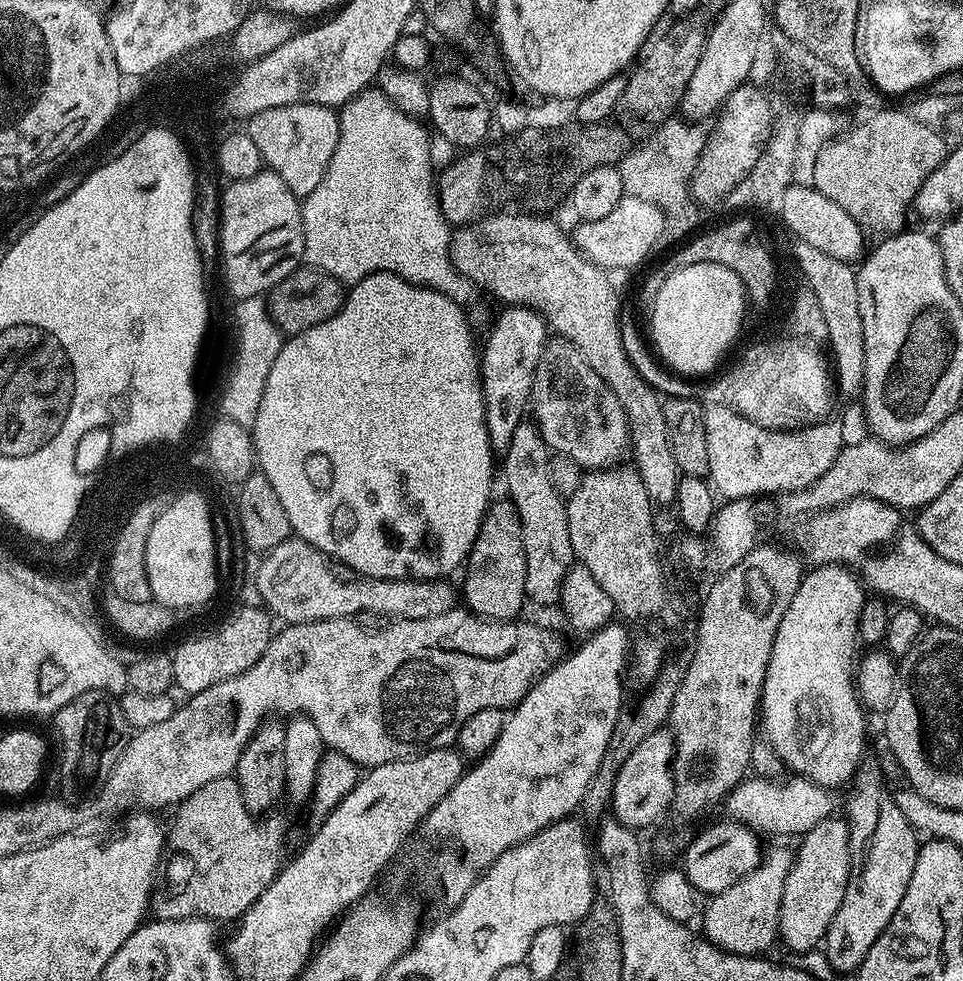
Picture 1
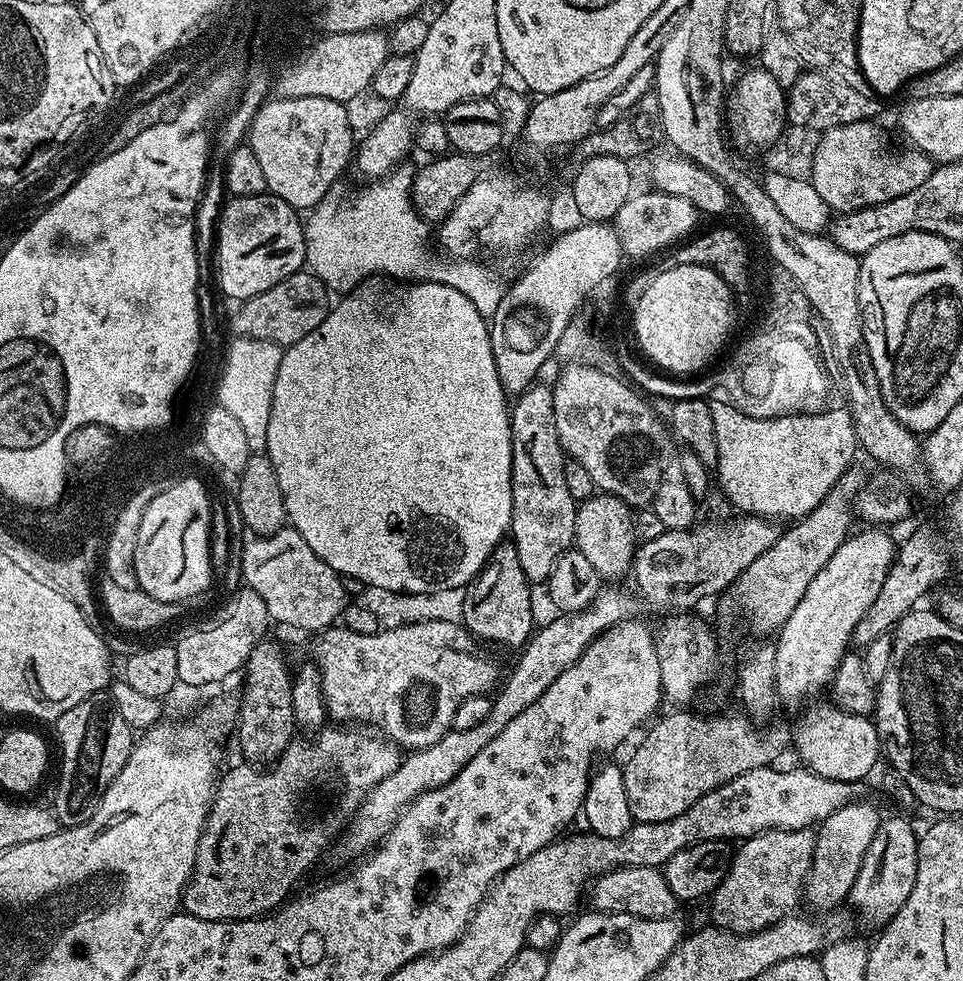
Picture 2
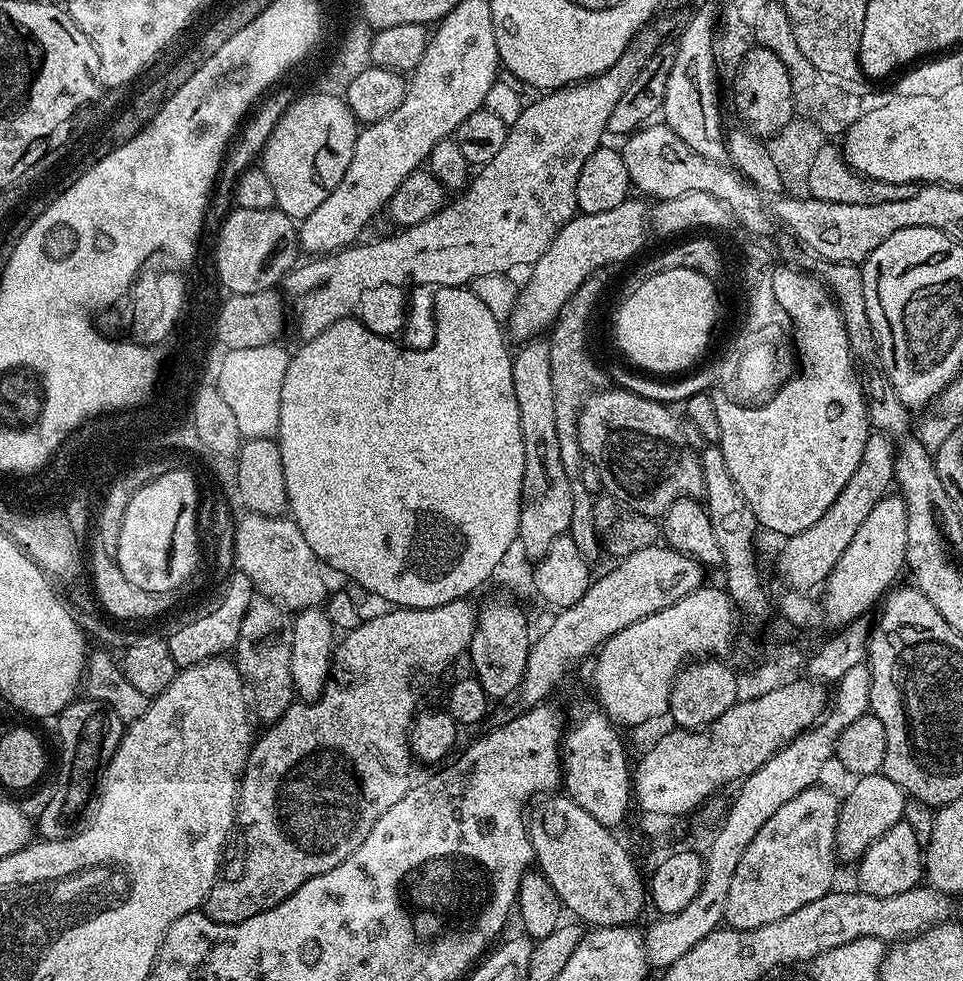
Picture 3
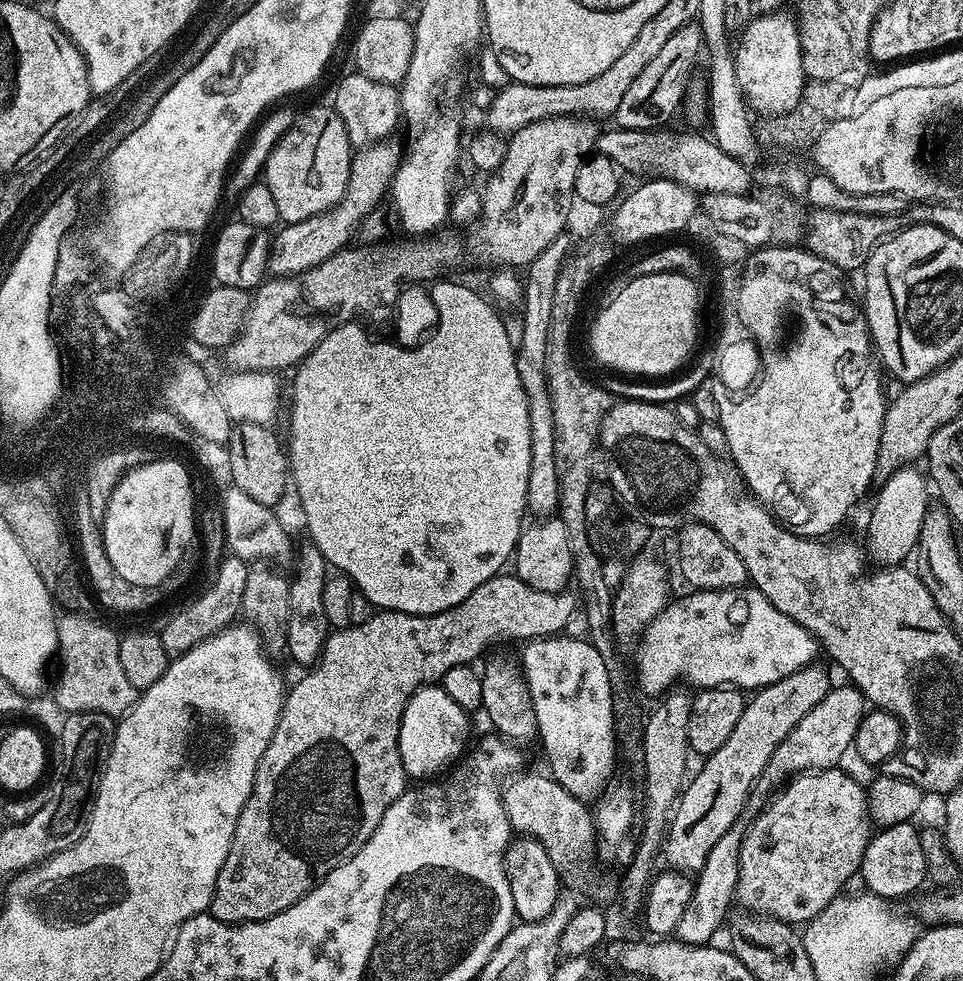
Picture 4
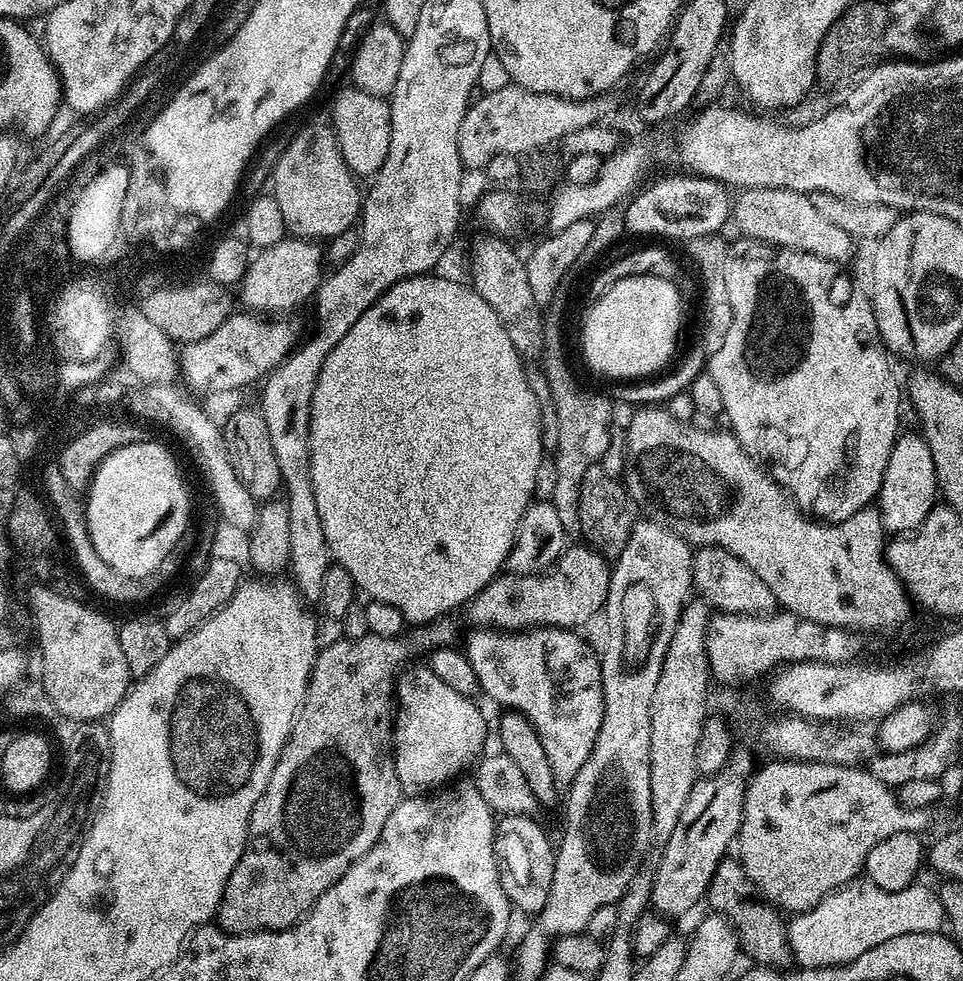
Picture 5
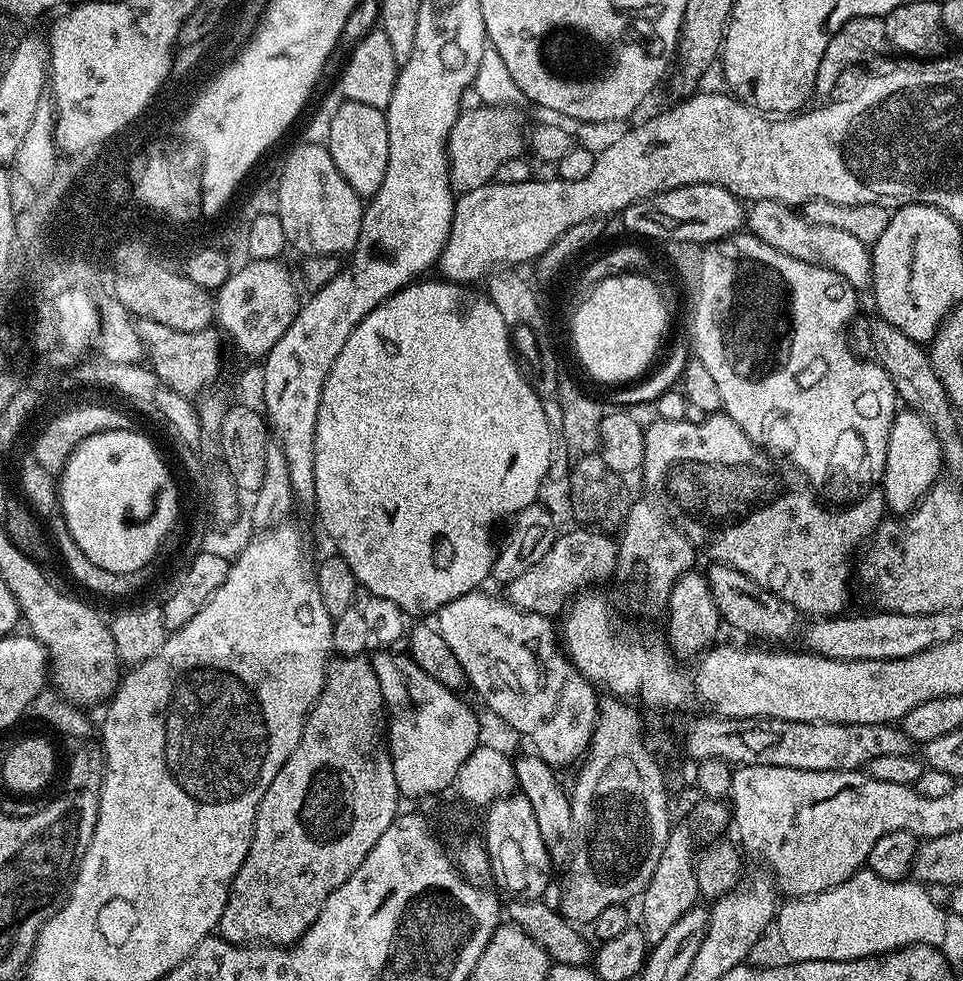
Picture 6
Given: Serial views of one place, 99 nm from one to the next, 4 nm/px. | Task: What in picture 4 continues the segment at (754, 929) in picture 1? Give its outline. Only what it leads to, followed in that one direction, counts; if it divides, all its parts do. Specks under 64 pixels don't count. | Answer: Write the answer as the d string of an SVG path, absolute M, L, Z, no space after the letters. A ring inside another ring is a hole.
M837 766L834 768L822 769L820 771L802 772L799 775L793 775L782 788L779 789L767 801L768 805L756 816L756 821L746 828L744 838L741 842L741 860L738 870L738 880L735 899L738 901L741 909L758 916L772 916L776 920L781 920L793 926L803 926L808 921L813 920L820 911L822 911L831 900L836 899L845 891L844 883L851 876L855 877L860 870L862 854L866 850L868 841L874 832L874 824L870 819L868 811L868 793L865 785L859 784L852 776L847 776L843 772L844 768Z

